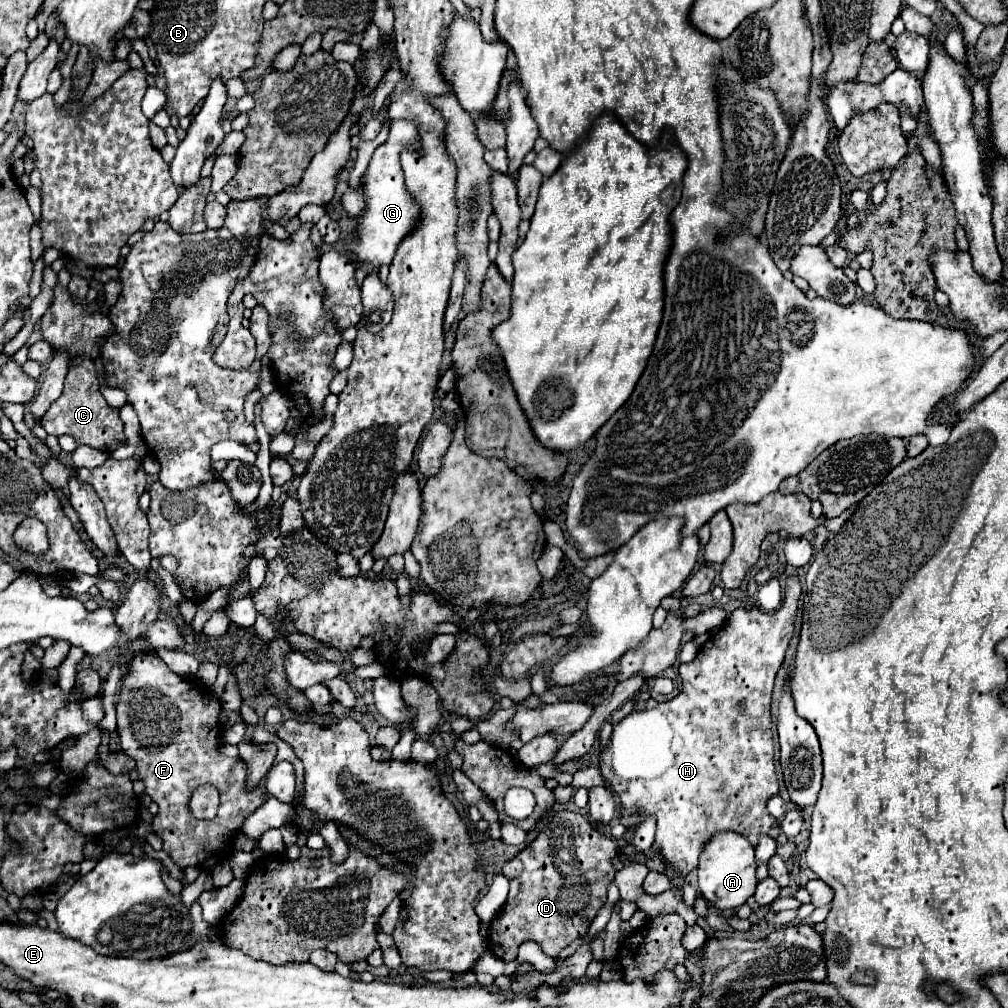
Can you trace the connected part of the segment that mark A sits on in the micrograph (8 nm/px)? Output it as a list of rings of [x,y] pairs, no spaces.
[[[718,831],[714,837],[710,837],[710,843],[702,849],[700,861],[698,861],[698,891],[700,895],[712,903],[714,907],[722,911],[736,909],[748,901],[748,897],[756,891],[756,859],[754,859],[754,847],[748,843],[744,835],[738,835],[734,831]]]

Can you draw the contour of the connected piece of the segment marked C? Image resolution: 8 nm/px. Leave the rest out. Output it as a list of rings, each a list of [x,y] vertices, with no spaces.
[[[80,361],[76,367],[70,367],[64,381],[64,391],[60,399],[56,399],[46,411],[46,415],[42,417],[42,427],[46,429],[48,435],[56,435],[56,437],[70,435],[76,439],[76,443],[100,449],[108,455],[126,443],[124,423],[120,421],[118,411],[106,405],[100,393],[96,367],[92,361]]]

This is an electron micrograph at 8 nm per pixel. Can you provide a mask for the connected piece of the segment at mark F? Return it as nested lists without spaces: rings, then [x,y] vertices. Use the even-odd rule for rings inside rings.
[[[140,649],[134,651],[130,669],[122,679],[122,689],[116,701],[120,745],[122,745],[122,751],[136,761],[138,779],[144,783],[144,789],[152,797],[152,801],[160,807],[160,813],[152,821],[152,827],[162,837],[164,851],[182,869],[204,865],[208,859],[214,859],[214,857],[218,857],[216,859],[218,863],[224,861],[230,853],[232,833],[236,835],[244,819],[264,803],[264,793],[260,787],[256,787],[254,791],[246,791],[246,765],[238,759],[222,755],[216,747],[222,731],[218,723],[220,709],[222,709],[220,703],[212,695],[208,695],[206,689],[202,693],[202,689],[192,685],[188,679],[174,675],[154,651],[140,651]],[[204,783],[212,783],[220,793],[218,817],[212,821],[196,819],[194,815],[190,815],[190,807],[188,807],[194,789]]]

